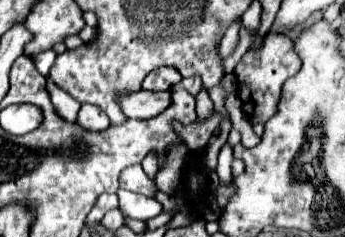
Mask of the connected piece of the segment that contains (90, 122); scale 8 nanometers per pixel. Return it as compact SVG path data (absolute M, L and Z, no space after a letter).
M82 104L80 112L78 112L78 124L88 130L104 130L106 126L110 126L110 120L98 106Z

